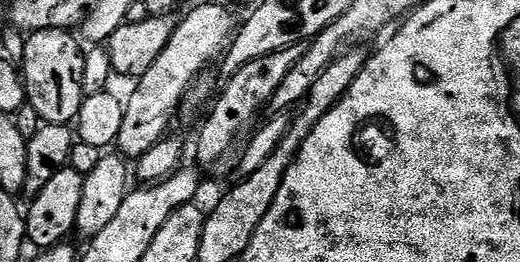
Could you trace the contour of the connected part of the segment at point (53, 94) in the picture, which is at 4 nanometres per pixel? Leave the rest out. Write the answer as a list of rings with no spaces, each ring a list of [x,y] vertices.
[[[63,28],[34,32],[25,39],[22,75],[24,85],[28,88],[27,103],[32,104],[34,110],[38,110],[44,124],[71,125],[80,113],[86,89],[84,56],[80,53],[79,43],[81,41],[71,31]]]

